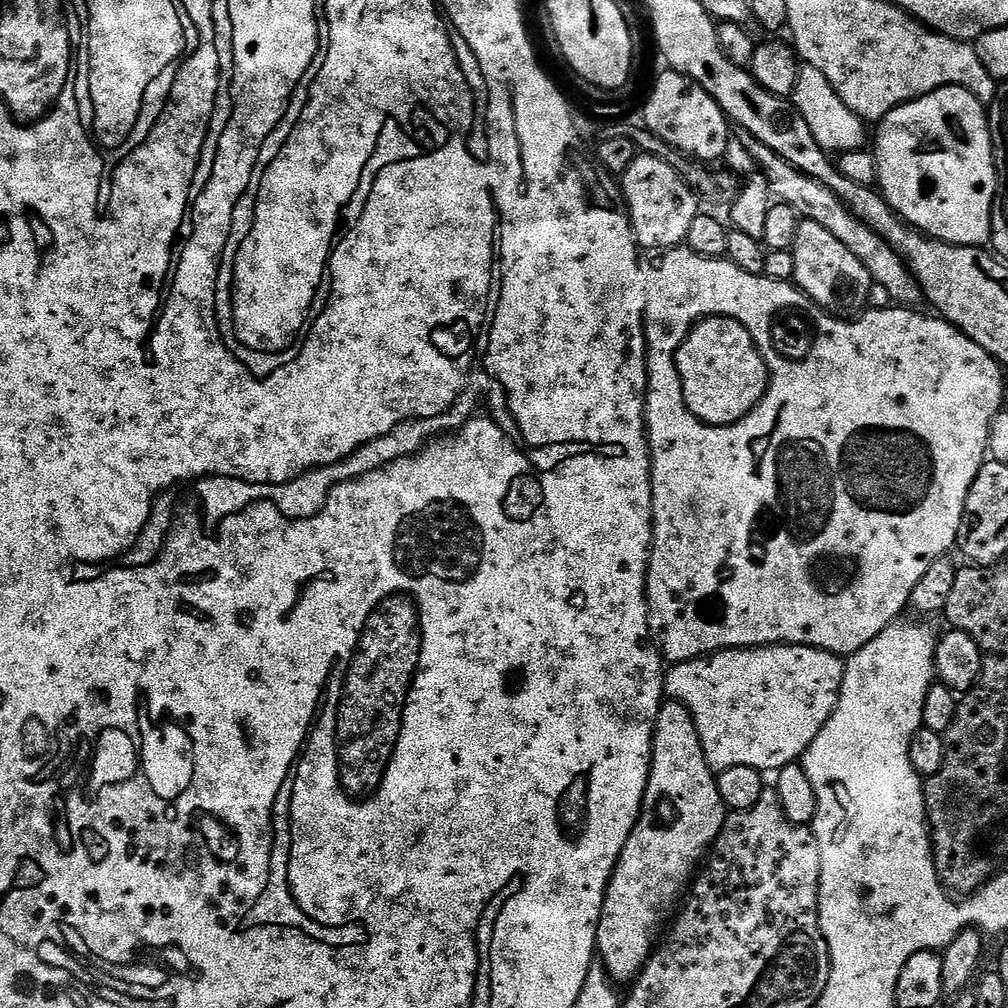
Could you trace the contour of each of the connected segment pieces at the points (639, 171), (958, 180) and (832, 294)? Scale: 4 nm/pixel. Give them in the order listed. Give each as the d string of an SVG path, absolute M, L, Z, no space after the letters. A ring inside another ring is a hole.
M637 155L636 160L630 162L630 170L624 172L622 183L623 203L626 205L628 219L632 222L637 245L641 249L671 250L681 247L687 241L690 225L701 211L701 201L688 185L687 179L670 167L662 156Z
M951 84L945 88L934 90L922 98L912 100L909 104L898 105L889 116L879 121L876 132L876 179L878 191L884 197L884 201L892 207L893 212L904 221L925 236L931 236L933 240L941 240L947 244L961 244L967 248L984 246L989 243L992 235L992 204L998 195L996 183L996 160L992 156L992 143L990 142L990 130L988 129L988 114L985 105L974 94L970 94L968 88L959 88Z
M801 219L790 251L794 258L792 280L825 313L837 318L855 318L869 307L868 295L874 292L872 275L838 238L834 238L834 234L830 234L830 230L826 230L826 226Z

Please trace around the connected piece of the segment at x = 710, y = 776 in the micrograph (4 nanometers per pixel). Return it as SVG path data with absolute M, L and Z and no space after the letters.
M675 702L661 704L660 713L652 730L652 769L648 775L644 804L640 808L640 817L622 850L616 869L612 872L612 881L609 882L608 892L604 895L604 905L596 935L599 959L603 960L608 967L608 973L612 975L613 981L632 982L639 976L644 963L654 951L652 935L660 927L661 929L665 927L666 921L681 903L702 861L709 855L712 845L716 843L724 825L725 815L726 809L718 794L716 776L704 757L702 742L698 738L698 730L694 726L694 718L690 710L684 704Z

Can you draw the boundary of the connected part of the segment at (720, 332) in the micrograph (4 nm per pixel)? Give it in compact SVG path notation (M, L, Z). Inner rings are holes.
M708 316L697 321L676 351L676 365L687 408L704 424L736 424L756 408L768 390L764 356L757 350L750 332L729 316Z

